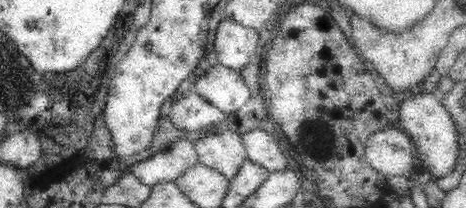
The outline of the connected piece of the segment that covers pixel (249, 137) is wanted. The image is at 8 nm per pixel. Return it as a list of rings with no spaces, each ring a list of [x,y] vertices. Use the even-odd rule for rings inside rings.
[[[265,130],[245,131],[242,134],[242,140],[246,148],[246,156],[255,164],[266,168],[268,172],[287,168],[287,160],[269,132]]]

